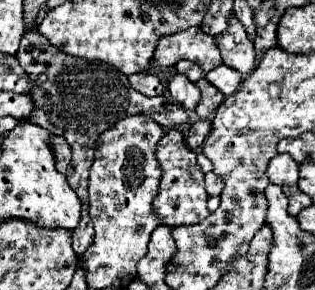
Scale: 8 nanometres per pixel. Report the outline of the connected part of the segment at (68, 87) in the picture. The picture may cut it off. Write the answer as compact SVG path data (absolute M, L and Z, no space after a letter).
M36 29L24 33L16 55L28 75L36 77L38 73L48 73L48 79L30 91L34 101L38 101L38 113L34 113L30 121L42 125L44 129L50 129L52 133L66 137L68 145L72 147L72 161L66 171L66 177L70 187L76 191L76 195L82 201L82 219L80 225L72 231L74 237L72 249L80 257L92 245L94 239L92 221L88 217L88 169L94 161L94 143L100 137L100 133L112 123L136 113L142 113L144 117L156 121L164 129L174 129L174 127L182 129L188 121L188 111L182 109L182 105L178 105L172 97L166 95L146 97L134 91L128 85L126 75L120 73L116 67L106 65L102 61L88 61L88 59L78 59L74 55L68 55L58 47L54 47Z

